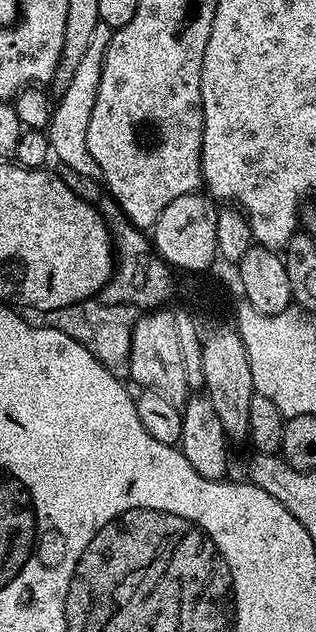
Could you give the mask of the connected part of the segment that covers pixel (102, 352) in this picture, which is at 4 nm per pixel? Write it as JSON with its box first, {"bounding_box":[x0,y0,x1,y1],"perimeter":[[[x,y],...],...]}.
{"bounding_box":[44,298,139,370],"perimeter":[[[93,298],[45,313],[44,322],[47,327],[62,330],[67,337],[73,338],[107,368],[120,370],[127,365],[131,353],[133,328],[139,315],[139,309],[131,304],[107,306]]]}

